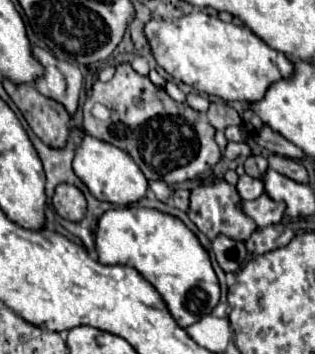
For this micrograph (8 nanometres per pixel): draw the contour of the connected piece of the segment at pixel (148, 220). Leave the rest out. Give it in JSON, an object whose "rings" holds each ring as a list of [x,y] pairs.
{"rings":[[[136,205],[110,209],[98,221],[96,251],[100,263],[134,267],[150,281],[162,295],[176,323],[184,329],[202,319],[202,315],[208,315],[220,299],[220,285],[206,249],[198,237],[172,215]]]}

